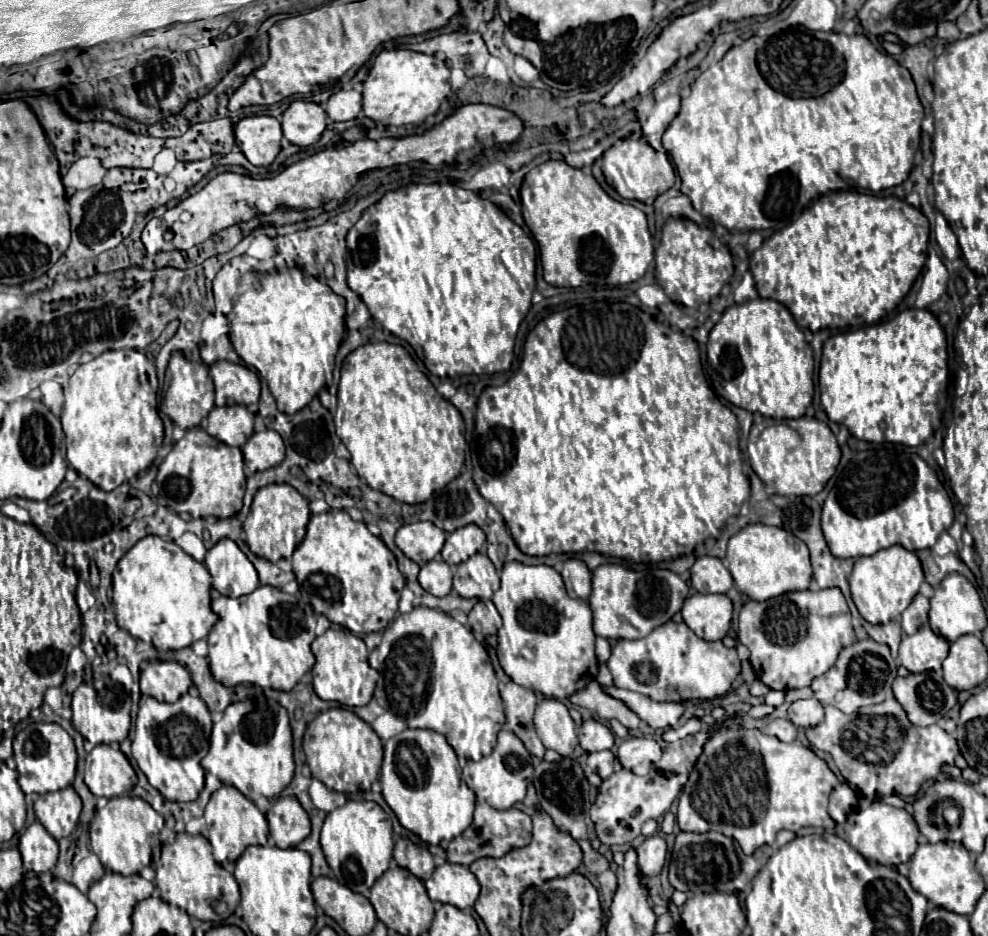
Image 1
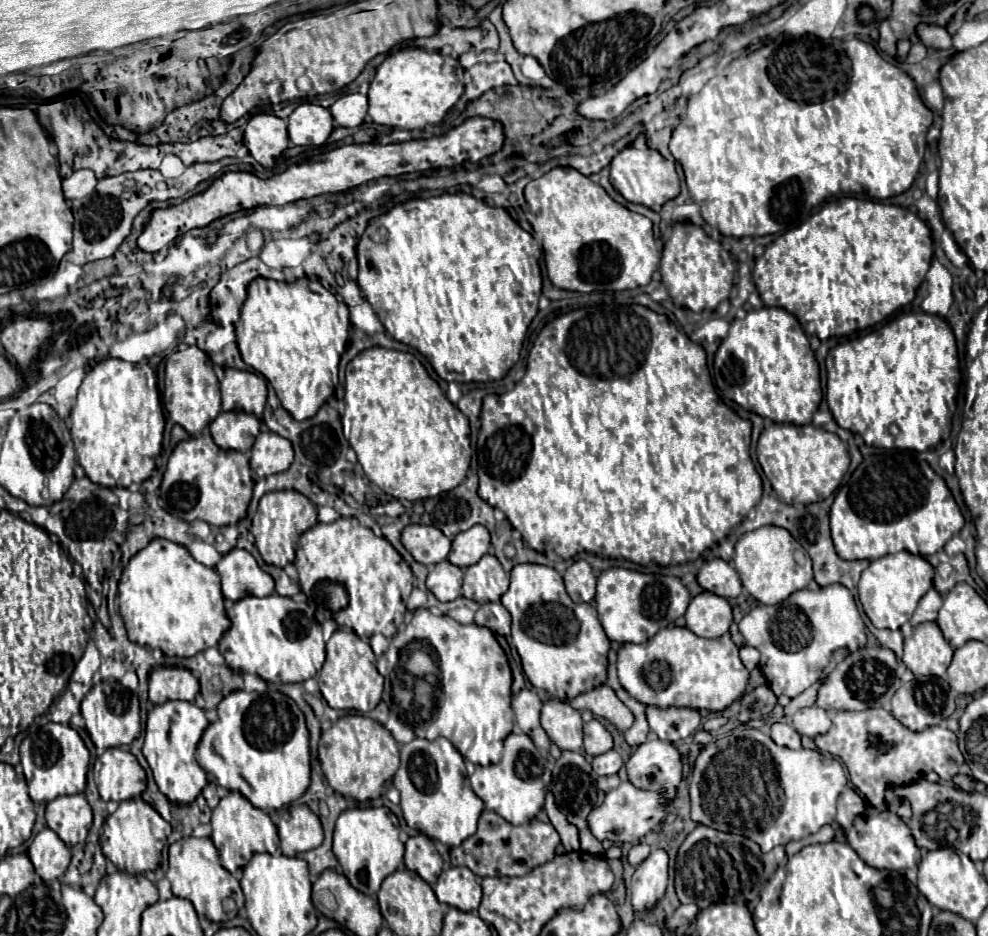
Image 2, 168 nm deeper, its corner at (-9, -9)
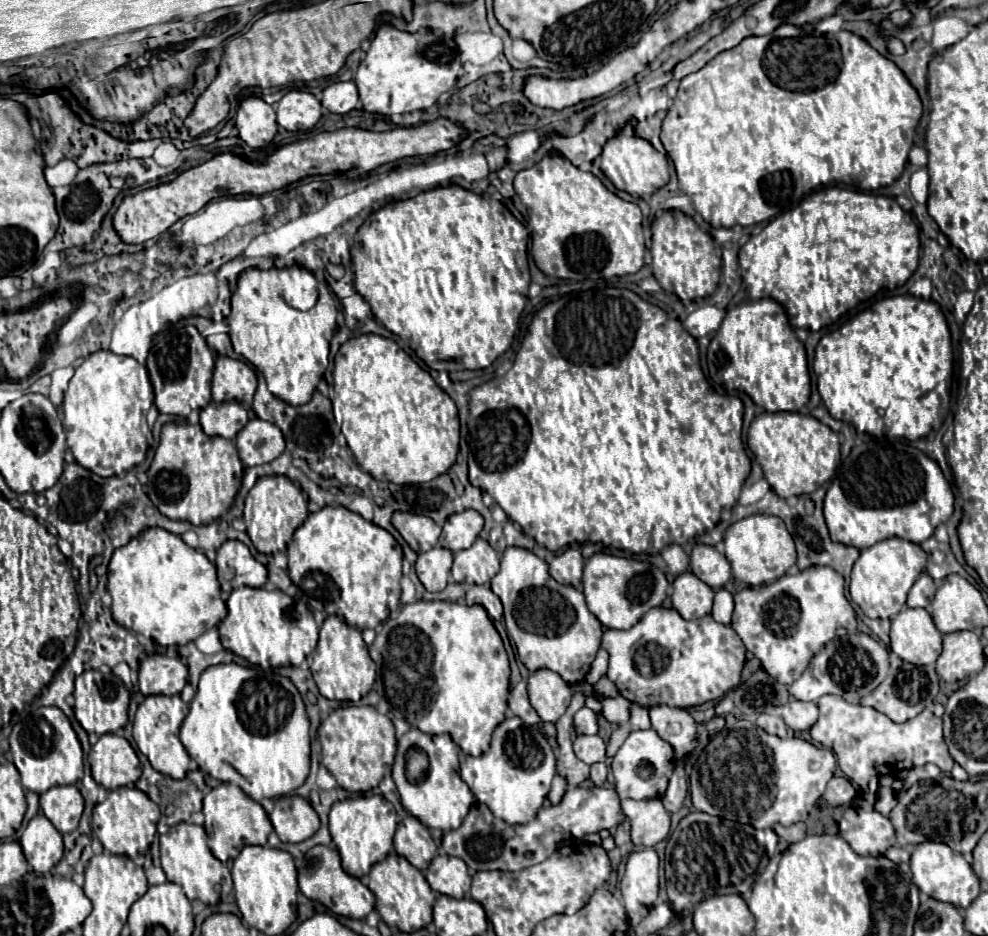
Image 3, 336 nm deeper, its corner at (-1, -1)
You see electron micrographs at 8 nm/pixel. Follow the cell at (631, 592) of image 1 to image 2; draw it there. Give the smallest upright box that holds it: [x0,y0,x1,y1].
[596,567,690,643]

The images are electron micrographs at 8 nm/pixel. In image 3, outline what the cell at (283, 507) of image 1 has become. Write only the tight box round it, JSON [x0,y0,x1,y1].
[244,475,308,555]

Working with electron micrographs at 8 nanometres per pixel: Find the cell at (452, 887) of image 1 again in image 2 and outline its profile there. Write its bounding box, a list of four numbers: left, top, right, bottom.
[434,867,482,911]

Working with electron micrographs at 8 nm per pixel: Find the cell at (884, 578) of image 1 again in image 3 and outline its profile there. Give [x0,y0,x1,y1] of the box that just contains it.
[850,537,926,619]

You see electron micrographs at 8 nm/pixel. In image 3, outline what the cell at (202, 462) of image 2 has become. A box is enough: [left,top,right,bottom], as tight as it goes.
[146,423,244,525]

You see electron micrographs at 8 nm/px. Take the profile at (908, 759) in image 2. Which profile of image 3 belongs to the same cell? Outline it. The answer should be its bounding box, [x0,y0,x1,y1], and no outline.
[810,695,954,793]

